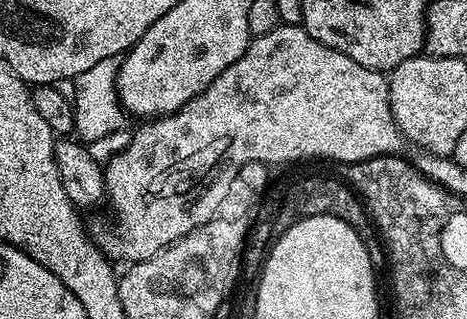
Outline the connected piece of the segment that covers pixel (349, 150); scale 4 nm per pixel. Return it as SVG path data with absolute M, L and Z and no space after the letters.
M280 25L272 29L272 33L264 33L251 38L248 49L208 89L204 89L192 101L188 101L179 111L173 111L171 115L151 118L143 127L134 131L134 136L126 143L123 151L118 151L110 160L105 160L104 174L106 176L106 190L108 192L108 203L118 210L118 231L102 231L96 235L98 248L101 249L111 260L130 259L131 264L141 263L144 259L156 257L166 247L170 247L180 237L192 233L200 225L204 225L212 218L215 211L226 201L228 185L240 173L240 169L246 163L294 163L297 159L335 159L338 165L354 162L362 162L376 155L393 155L401 152L404 147L402 132L394 121L394 108L390 106L390 84L387 76L381 71L372 71L364 65L356 65L352 57L344 57L336 49L316 41L301 25Z

